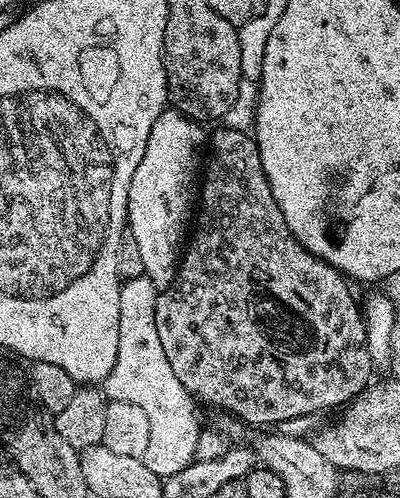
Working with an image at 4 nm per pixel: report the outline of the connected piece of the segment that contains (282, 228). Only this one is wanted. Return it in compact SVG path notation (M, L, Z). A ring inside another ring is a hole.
M219 127L212 137L210 134L209 148L205 153L205 172L201 177L201 192L197 197L197 220L183 250L179 272L175 274L171 286L160 292L155 312L157 335L161 339L165 359L169 359L169 367L173 367L173 375L181 379L183 386L200 402L203 400L207 405L216 405L217 408L240 417L249 425L279 427L282 426L279 425L282 421L295 421L298 417L309 416L310 413L323 413L326 409L337 408L338 410L346 406L358 393L362 393L367 388L372 380L371 373L373 374L369 347L365 339L363 310L360 302L358 300L355 302L350 287L352 288L348 278L321 258L314 257L289 231L285 223L285 215L281 215L281 207L277 207L277 199L273 199L273 191L269 191L269 183L263 174L259 148L254 136L251 133L233 131L226 127Z

